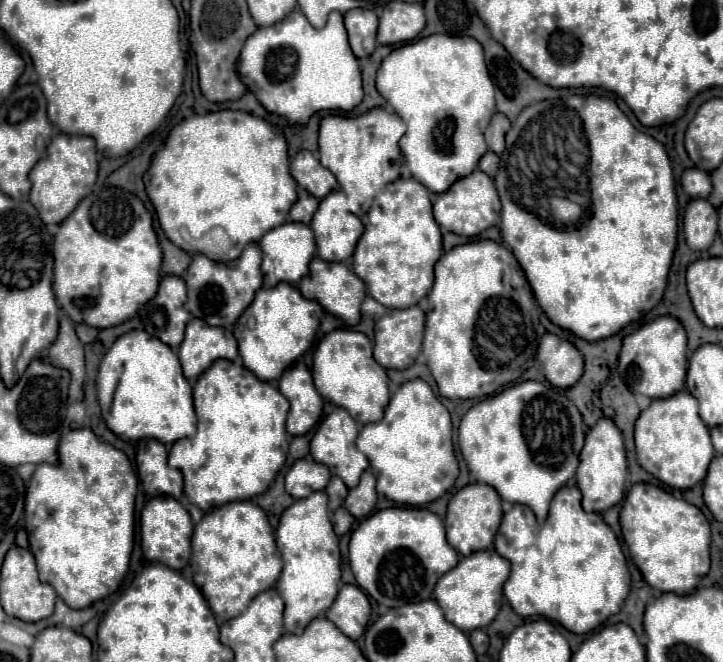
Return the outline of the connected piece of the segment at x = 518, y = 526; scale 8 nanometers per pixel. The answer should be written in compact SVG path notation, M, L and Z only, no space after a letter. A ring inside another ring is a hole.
M564 485L550 503L550 513L542 525L538 525L536 515L526 505L514 505L502 517L498 535L494 537L496 551L510 561L512 571L504 585L504 597L512 609L522 617L542 615L550 621L560 623L572 633L588 633L600 627L610 615L620 611L628 591L630 591L630 573L618 537L604 523L598 513L586 513L580 505L582 493L574 485Z

